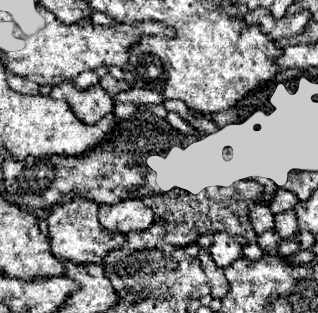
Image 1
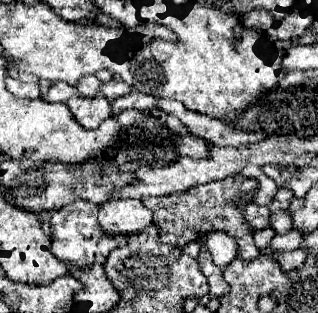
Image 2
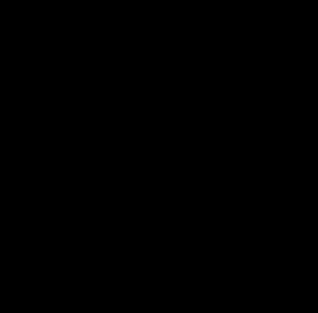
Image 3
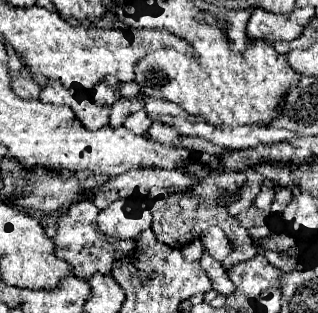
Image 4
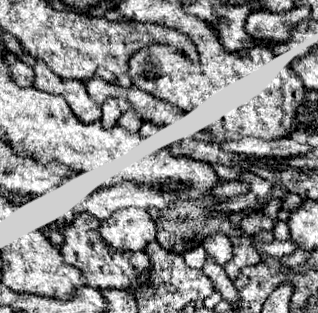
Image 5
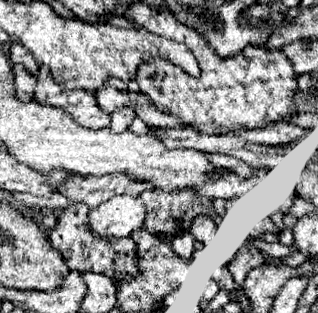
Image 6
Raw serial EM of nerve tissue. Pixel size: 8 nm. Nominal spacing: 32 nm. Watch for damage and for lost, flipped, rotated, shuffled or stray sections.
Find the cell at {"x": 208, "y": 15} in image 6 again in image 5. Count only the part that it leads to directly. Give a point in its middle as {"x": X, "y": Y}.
{"x": 229, "y": 21}

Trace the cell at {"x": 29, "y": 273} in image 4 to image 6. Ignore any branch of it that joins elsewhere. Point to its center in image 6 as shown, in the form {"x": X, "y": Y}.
{"x": 23, "y": 259}

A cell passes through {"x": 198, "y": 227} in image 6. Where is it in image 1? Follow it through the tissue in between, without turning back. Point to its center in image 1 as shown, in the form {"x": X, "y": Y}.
{"x": 225, "y": 250}

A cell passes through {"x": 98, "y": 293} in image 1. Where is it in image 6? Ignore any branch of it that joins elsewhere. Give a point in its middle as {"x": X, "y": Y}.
{"x": 100, "y": 299}

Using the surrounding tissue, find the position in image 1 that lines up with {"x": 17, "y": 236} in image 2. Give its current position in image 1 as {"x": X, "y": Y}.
{"x": 14, "y": 236}

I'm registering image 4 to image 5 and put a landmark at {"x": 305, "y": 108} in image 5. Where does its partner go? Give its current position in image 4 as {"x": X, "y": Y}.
{"x": 300, "y": 95}

